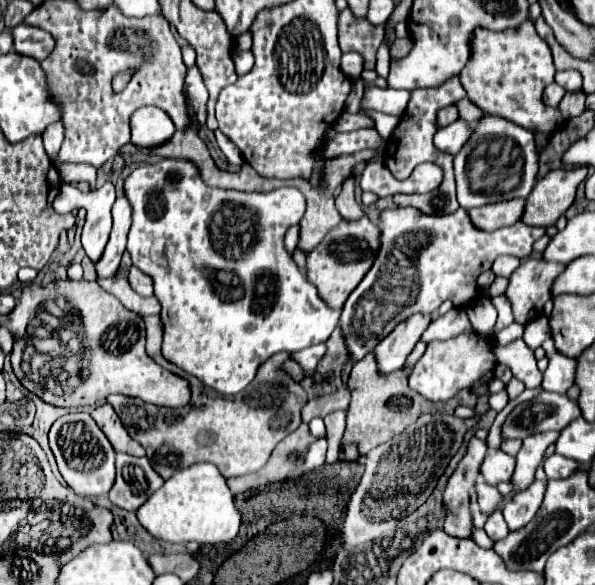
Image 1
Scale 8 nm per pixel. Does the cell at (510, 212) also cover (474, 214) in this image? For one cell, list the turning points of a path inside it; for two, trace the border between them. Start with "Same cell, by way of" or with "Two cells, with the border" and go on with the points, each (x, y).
Same cell, by way of (478, 221)

